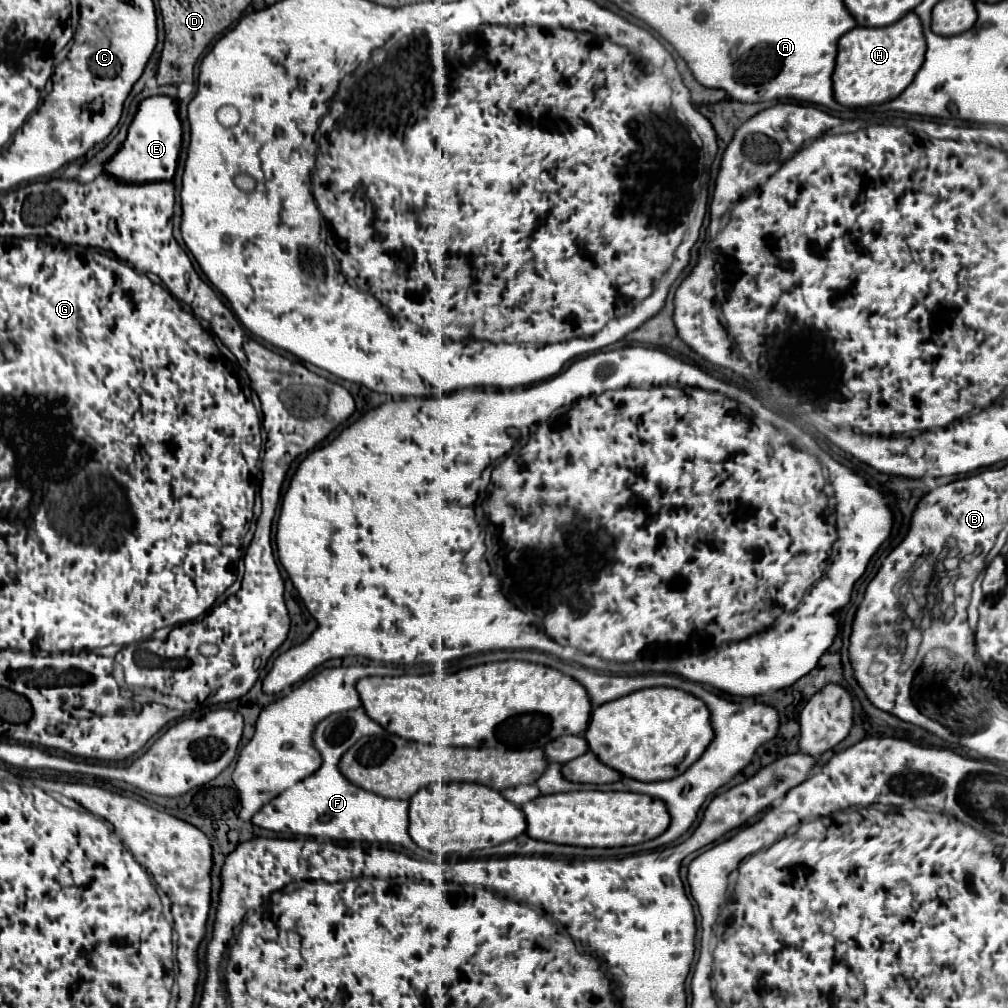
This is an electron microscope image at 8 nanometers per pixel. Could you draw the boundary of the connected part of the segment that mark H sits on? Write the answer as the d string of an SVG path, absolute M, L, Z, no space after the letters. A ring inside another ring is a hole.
M911 11L889 27L855 27L839 39L839 55L833 73L835 99L847 107L885 103L905 91L925 59L925 37L919 17Z

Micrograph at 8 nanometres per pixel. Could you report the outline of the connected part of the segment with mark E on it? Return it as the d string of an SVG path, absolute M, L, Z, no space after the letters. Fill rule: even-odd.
M169 95L147 97L139 103L137 113L129 125L127 139L123 147L109 159L105 171L127 183L169 181L173 179L177 169L181 141L183 141L183 129L177 115L177 99Z

